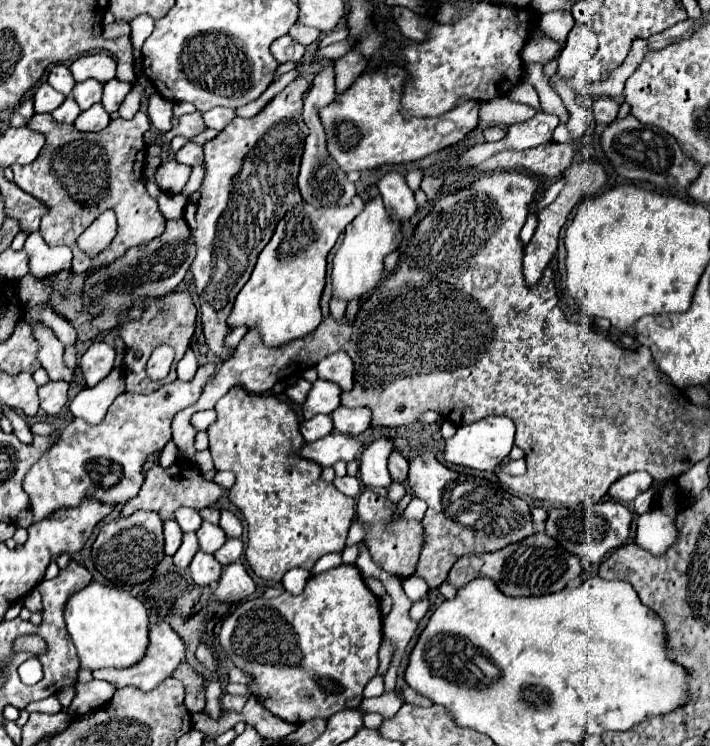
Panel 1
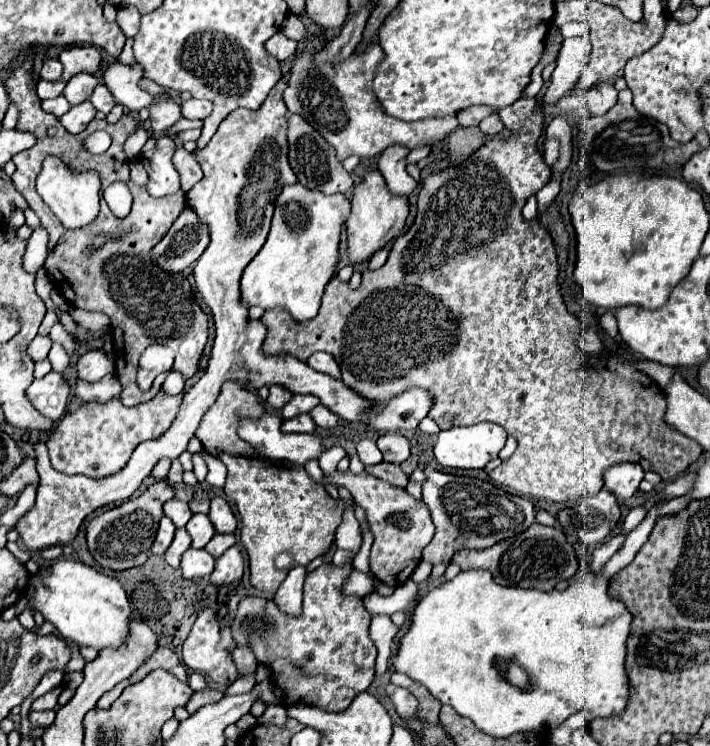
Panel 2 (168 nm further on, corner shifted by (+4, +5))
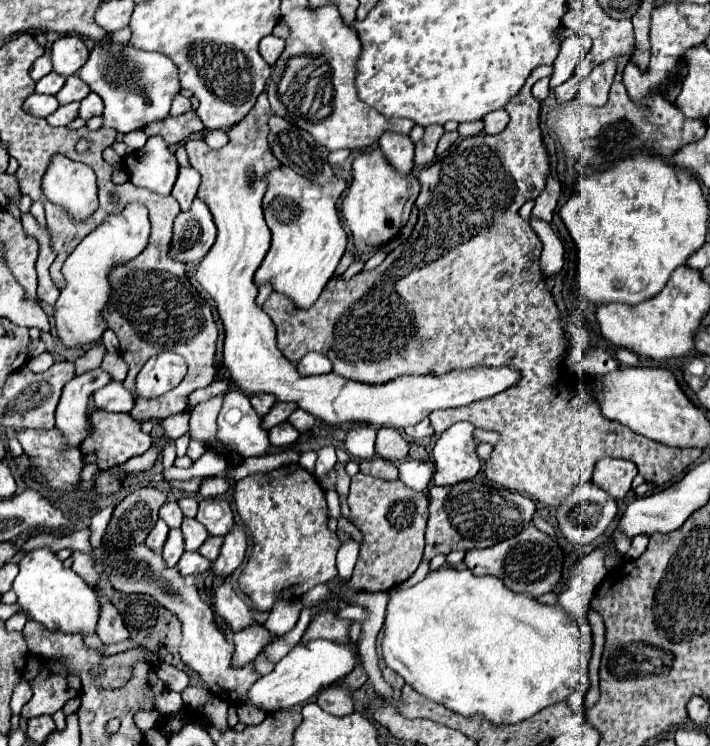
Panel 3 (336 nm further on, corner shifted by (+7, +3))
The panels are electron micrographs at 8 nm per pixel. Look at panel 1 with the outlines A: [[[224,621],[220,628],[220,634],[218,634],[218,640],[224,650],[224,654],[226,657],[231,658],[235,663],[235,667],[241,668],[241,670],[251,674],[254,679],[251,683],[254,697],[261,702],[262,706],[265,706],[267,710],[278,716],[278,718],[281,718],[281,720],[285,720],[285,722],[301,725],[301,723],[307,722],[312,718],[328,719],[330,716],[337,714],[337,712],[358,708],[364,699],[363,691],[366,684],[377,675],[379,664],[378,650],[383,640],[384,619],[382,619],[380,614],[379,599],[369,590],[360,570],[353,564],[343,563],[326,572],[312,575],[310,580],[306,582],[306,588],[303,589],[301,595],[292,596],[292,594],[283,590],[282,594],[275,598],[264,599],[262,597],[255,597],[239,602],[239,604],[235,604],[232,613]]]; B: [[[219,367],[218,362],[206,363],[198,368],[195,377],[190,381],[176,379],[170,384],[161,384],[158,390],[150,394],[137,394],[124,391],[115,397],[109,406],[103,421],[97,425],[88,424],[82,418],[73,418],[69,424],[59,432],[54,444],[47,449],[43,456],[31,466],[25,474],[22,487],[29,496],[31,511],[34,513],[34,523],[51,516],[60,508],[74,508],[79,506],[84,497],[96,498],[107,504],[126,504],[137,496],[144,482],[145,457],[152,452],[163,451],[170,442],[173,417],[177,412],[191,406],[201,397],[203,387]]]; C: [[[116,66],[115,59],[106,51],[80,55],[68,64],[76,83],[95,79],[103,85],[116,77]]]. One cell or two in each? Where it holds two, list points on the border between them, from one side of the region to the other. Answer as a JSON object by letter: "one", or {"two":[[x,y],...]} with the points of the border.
{"A":"one","B":"one","C":"one"}

